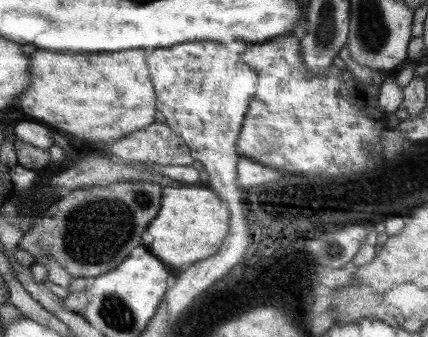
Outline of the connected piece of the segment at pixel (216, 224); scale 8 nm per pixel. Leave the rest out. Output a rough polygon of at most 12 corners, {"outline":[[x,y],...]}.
{"outline":[[202,183],[163,188],[148,246],[180,268],[218,252],[232,216]]}

